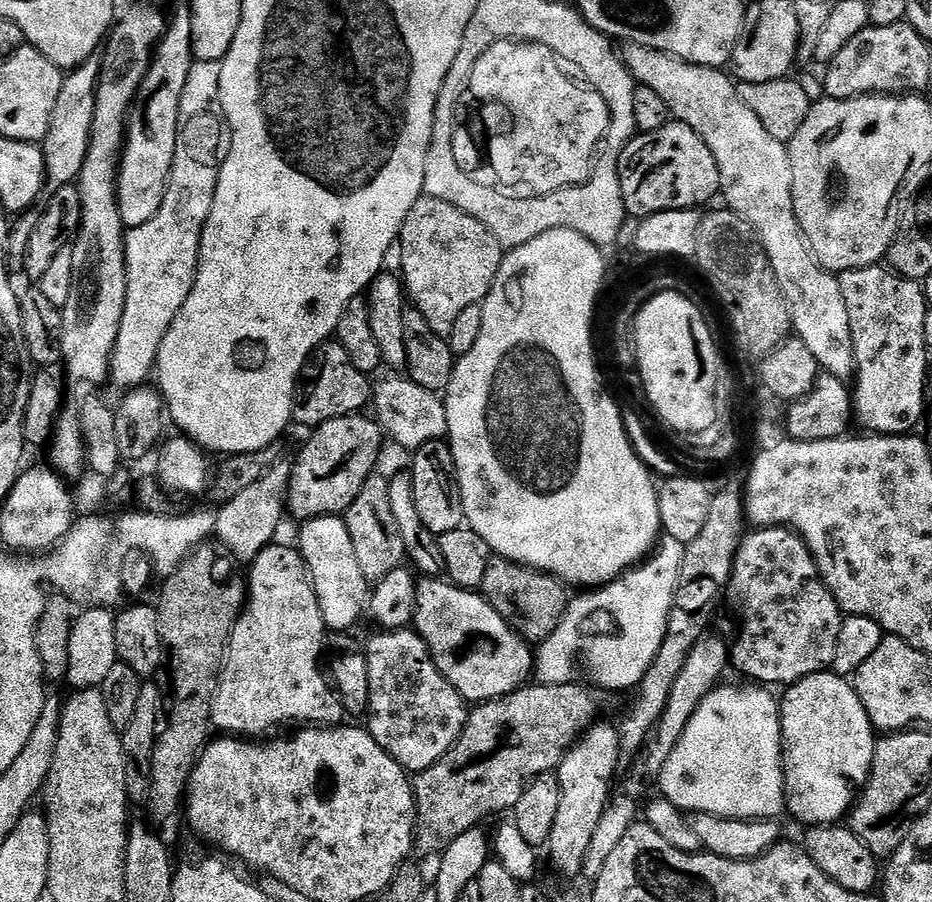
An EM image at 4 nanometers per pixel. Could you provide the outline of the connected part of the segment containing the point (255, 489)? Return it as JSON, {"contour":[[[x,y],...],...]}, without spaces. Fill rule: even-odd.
{"contour":[[[279,462],[264,476],[251,483],[246,490],[234,494],[219,509],[216,515],[215,539],[220,539],[219,547],[237,556],[240,560],[251,562],[262,549],[277,539],[276,531],[280,528],[280,519],[286,516],[286,505],[288,502],[288,488],[292,485],[291,463]]]}

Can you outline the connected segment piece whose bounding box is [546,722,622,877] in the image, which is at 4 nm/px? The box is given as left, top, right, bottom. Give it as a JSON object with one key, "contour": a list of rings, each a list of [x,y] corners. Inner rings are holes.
{"contour":[[[603,722],[593,724],[562,758],[558,769],[561,798],[546,848],[553,862],[568,876],[579,877],[584,871],[590,838],[594,838],[598,822],[602,822],[602,814],[608,808],[608,801],[614,792],[612,779],[616,776],[616,766],[621,762],[617,725]]]}

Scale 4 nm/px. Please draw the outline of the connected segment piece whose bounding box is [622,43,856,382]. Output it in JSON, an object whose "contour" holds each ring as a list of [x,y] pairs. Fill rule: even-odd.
{"contour":[[[625,43],[622,48],[624,63],[632,72],[632,77],[639,86],[650,86],[670,106],[673,117],[679,123],[690,126],[706,142],[706,146],[714,154],[720,167],[720,192],[729,209],[739,212],[752,227],[760,245],[768,255],[772,273],[780,284],[784,301],[792,315],[792,332],[818,358],[821,369],[845,382],[851,381],[856,374],[856,355],[854,342],[850,334],[850,314],[846,314],[846,302],[842,298],[842,286],[839,275],[828,271],[818,262],[806,234],[796,217],[794,210],[794,194],[792,193],[792,167],[790,154],[785,141],[774,138],[762,122],[758,122],[758,114],[746,106],[740,97],[740,89],[727,71],[719,68],[707,68],[701,64],[691,64],[685,60],[674,58],[665,52],[639,48],[636,44]]]}

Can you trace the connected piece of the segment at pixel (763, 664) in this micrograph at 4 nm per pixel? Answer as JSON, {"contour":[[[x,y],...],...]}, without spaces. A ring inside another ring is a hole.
{"contour":[[[762,528],[745,535],[738,546],[732,579],[728,582],[727,595],[733,596],[744,611],[740,633],[730,644],[730,664],[741,672],[741,677],[760,686],[784,684],[791,686],[802,678],[823,672],[831,665],[838,646],[838,630],[842,630],[844,616],[806,546],[803,536],[790,528]]]}

